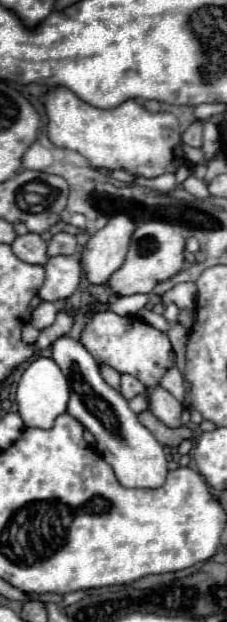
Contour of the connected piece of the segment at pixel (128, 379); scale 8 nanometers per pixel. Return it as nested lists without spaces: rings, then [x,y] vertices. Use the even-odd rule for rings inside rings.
[[[121,374],[121,386],[119,386],[119,392],[121,392],[127,400],[131,400],[133,396],[143,394],[143,392],[145,392],[145,386],[143,386],[135,376],[131,376],[131,374]]]

